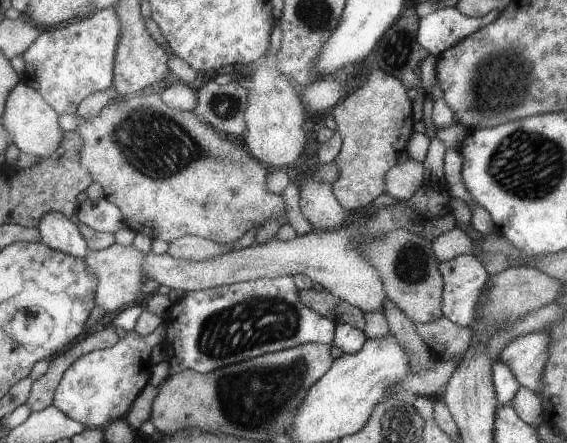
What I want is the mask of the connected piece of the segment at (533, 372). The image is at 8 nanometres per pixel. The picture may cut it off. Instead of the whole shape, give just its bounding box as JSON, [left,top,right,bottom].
[497,331,551,392]

